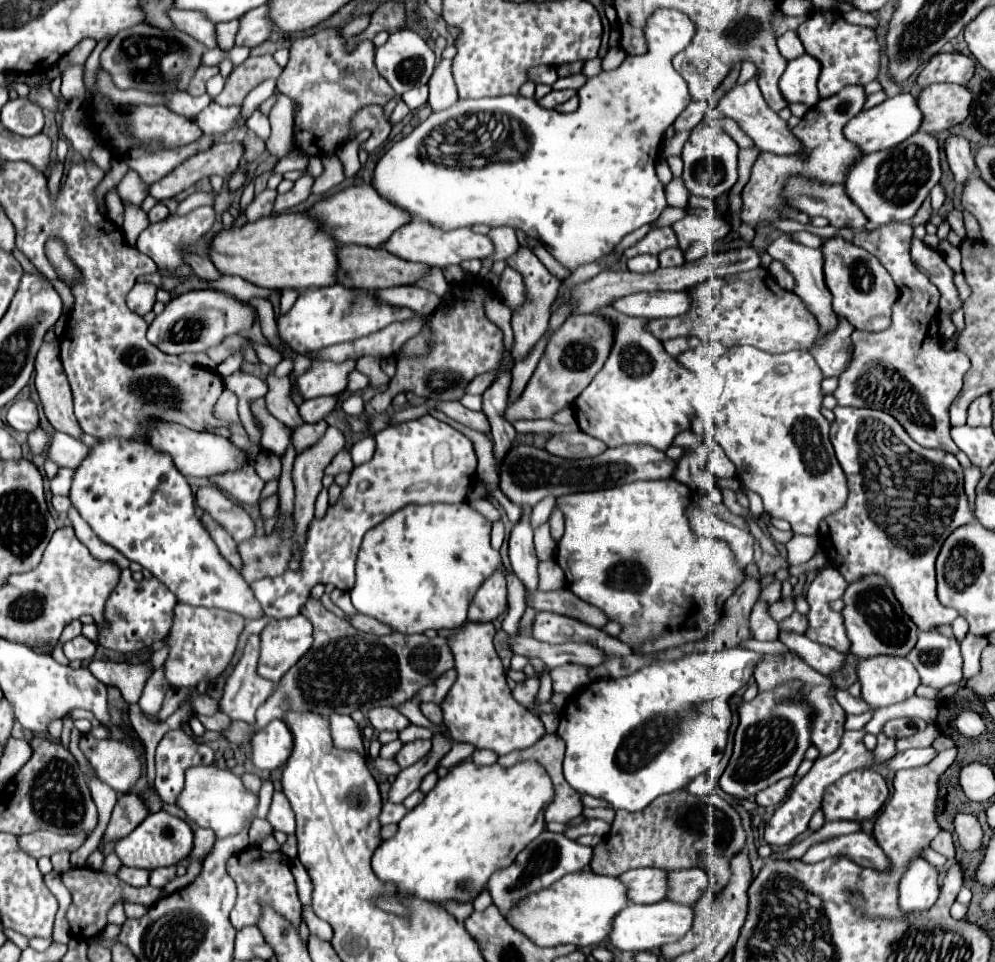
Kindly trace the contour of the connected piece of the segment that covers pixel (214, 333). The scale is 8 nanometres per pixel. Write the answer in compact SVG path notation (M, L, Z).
M199 289L199 291L187 291L175 299L171 299L163 313L155 317L155 321L149 325L147 339L155 347L159 347L163 353L169 355L181 355L187 351L205 351L211 345L217 345L223 337L233 335L241 329L249 329L253 325L253 313L251 307L227 297L225 293L219 293L215 289Z

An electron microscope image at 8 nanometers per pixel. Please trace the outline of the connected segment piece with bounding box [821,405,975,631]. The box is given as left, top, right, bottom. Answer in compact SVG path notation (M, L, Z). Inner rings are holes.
M837 405L833 413L835 421L831 423L831 443L835 447L843 471L847 471L849 499L839 513L827 517L825 521L827 533L825 537L821 537L821 545L825 547L831 563L837 565L837 571L845 577L847 583L859 581L875 573L885 577L903 611L921 631L951 625L957 613L955 609L943 607L937 599L935 559L947 535L951 535L957 527L975 521L973 509L967 501L967 493L963 487L963 469L959 461L951 453L921 447L907 435L907 431L895 417L883 411Z

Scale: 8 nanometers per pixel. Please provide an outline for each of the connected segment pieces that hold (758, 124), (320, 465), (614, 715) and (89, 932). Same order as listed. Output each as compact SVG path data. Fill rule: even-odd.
M759 70L756 75L745 85L735 85L731 91L727 91L721 101L719 101L719 111L737 121L741 125L741 129L751 135L751 139L755 141L755 145L761 149L761 151L775 151L779 155L787 155L787 153L799 153L801 151L801 145L799 141L795 141L791 129L787 127L787 123L783 119L779 119L779 115L775 111L771 111L759 91L758 80Z
M329 427L325 431L325 435L311 447L307 447L305 451L301 451L295 457L295 467L293 467L293 483L295 483L295 521L299 525L299 537L297 539L297 549L295 549L295 561L291 561L291 569L299 569L299 545L303 545L303 533L307 531L309 521L313 519L313 503L317 493L321 491L321 479L323 479L323 471L325 467L331 463L331 459L345 447L345 437L339 429Z
M747 649L687 653L675 661L655 661L645 669L639 669L639 673L619 681L589 683L579 697L571 697L567 701L557 729L557 735L567 745L563 761L567 783L571 783L579 793L605 799L607 807L613 811L641 811L655 797L685 789L691 779L721 761L731 725L729 697L749 683L757 661L759 653Z
M73 867L65 873L61 873L61 881L63 885L69 889L73 903L69 905L65 917L69 921L71 933L77 939L91 939L95 935L99 935L105 925L107 925L107 913L113 909L113 905L117 901L123 903L139 903L139 905L153 905L159 897L161 897L161 889L145 885L145 887L131 887L131 885L123 885L115 875L107 875L101 871L93 871L89 867Z

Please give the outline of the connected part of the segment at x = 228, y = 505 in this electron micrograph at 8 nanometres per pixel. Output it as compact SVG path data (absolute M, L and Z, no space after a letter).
M213 485L201 487L195 495L195 501L219 525L223 525L229 531L229 535L233 535L235 543L241 543L255 535L255 523L249 517L249 513L241 505L227 499L217 487L213 487Z

